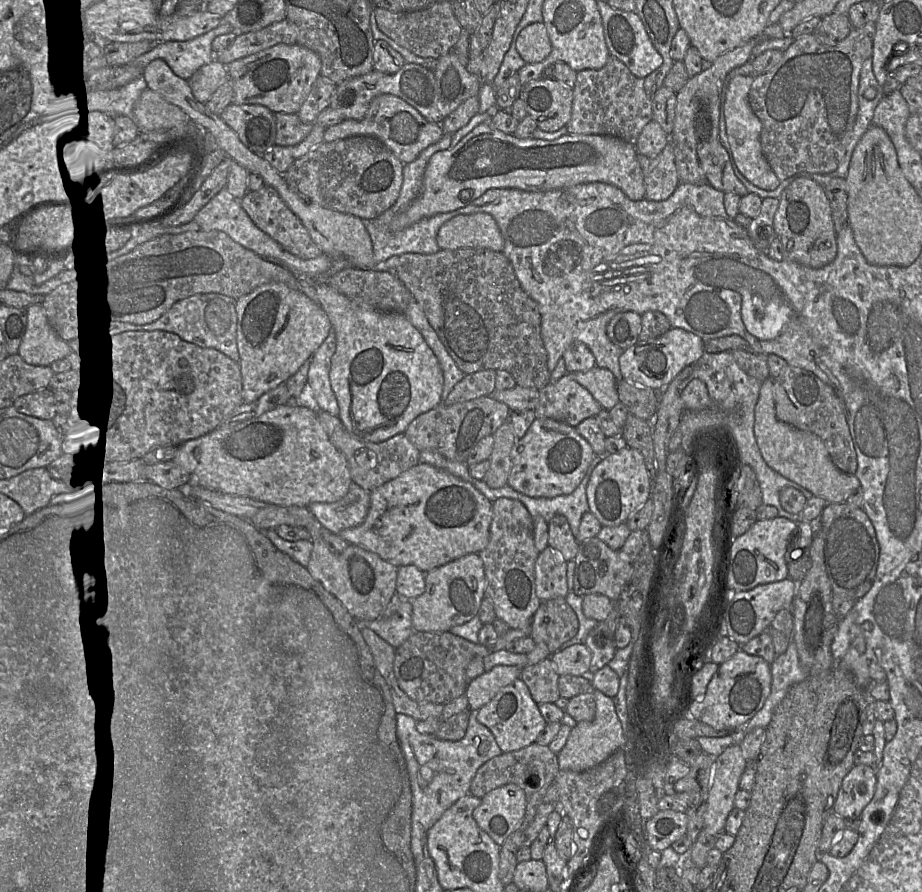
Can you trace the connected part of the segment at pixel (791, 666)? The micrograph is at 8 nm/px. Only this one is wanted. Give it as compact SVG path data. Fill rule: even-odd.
M790 641L787 650L778 655L770 664L771 691L763 707L742 727L732 732L738 738L738 744L744 736L754 728L766 728L771 720L774 708L786 696L788 690L796 683L805 680L809 674L801 665L797 647L794 641Z

